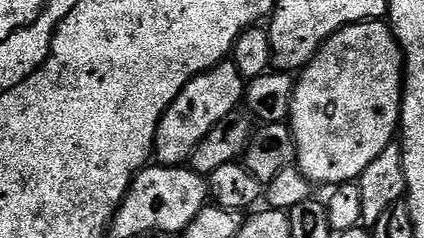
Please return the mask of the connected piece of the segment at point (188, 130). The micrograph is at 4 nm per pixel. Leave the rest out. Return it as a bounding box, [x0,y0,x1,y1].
[154,59,246,166]

